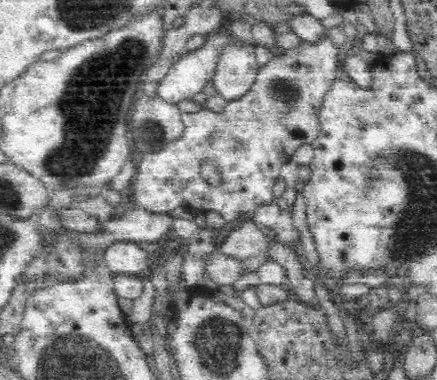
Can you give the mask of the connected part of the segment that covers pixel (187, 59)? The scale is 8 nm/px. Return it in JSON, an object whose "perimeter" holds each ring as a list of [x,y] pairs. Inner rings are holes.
{"perimeter":[[[222,29],[205,36],[203,47],[197,51],[182,52],[178,60],[169,66],[164,76],[158,77],[154,82],[154,86],[151,87],[152,94],[166,102],[178,103],[202,91],[214,70],[214,56],[218,46],[226,38],[224,33],[228,31]]]}

